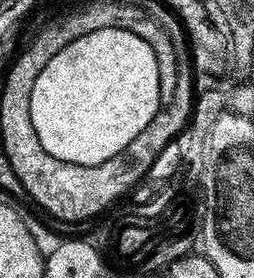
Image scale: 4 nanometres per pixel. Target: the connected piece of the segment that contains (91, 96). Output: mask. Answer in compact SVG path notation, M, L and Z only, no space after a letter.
M113 27L98 29L94 33L86 33L86 37L78 37L74 41L70 41L70 45L66 45L58 53L54 53L54 57L50 57L46 69L42 69L42 73L38 73L38 81L34 81L34 93L30 93L30 121L34 121L34 133L38 133L38 140L41 141L42 149L46 153L50 153L51 157L72 162L78 166L96 166L120 156L122 149L126 149L126 145L130 145L130 141L134 141L134 137L138 137L138 133L142 133L142 129L146 129L146 125L150 125L150 121L157 111L161 110L161 107L158 63L155 61L154 50L150 49L142 41L142 38L136 37L134 33Z

